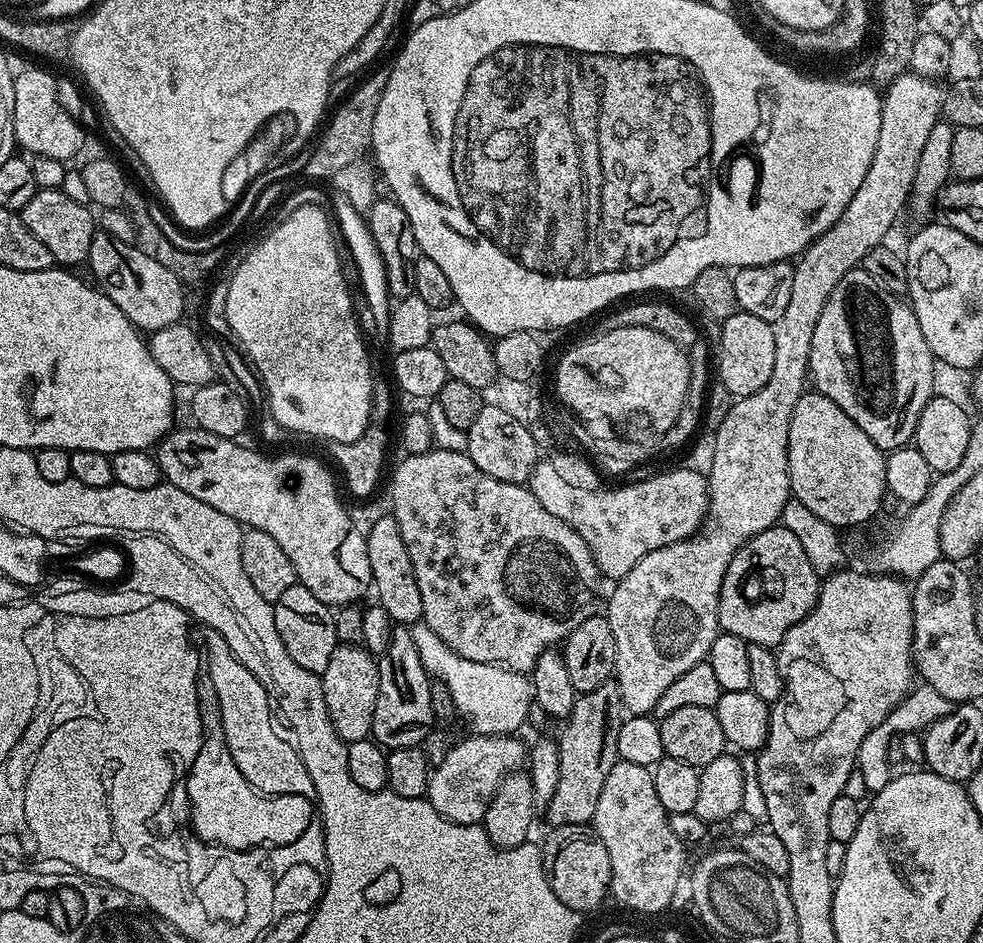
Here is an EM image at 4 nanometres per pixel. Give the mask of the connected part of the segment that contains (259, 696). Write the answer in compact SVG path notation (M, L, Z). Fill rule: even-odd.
M210 631L205 636L211 653L210 678L214 678L214 690L218 690L218 702L222 710L222 730L226 730L226 746L234 758L234 766L242 770L242 778L259 792L267 788L282 788L284 796L288 790L310 790L310 774L296 752L291 739L280 737L278 729L272 725L274 705L268 699L266 690L246 666L226 646L222 634Z

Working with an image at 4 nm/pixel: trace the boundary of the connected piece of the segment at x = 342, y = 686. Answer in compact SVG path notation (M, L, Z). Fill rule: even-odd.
M340 644L330 654L330 662L320 676L322 694L326 694L326 710L330 710L330 722L334 730L346 742L366 740L372 735L374 722L374 706L378 702L378 682L380 681L380 666L377 657L373 656L367 648L354 644Z

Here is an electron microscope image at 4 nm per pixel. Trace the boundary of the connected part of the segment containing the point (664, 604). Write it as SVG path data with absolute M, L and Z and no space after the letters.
M909 70L888 85L880 101L880 125L878 146L874 146L874 162L858 186L858 194L850 198L850 206L842 210L842 218L823 232L805 252L801 252L794 264L794 283L790 303L772 325L774 330L774 371L762 390L749 396L739 397L733 403L730 414L714 433L716 445L712 448L712 465L706 468L708 478L708 515L705 516L702 531L682 542L662 546L662 550L650 550L621 580L615 581L612 597L606 600L606 615L610 630L614 630L616 643L616 671L614 679L620 691L620 703L633 716L651 713L652 707L662 694L680 675L686 674L690 666L706 659L714 638L721 631L718 602L724 575L734 554L747 540L762 534L762 530L775 528L781 523L784 508L790 499L790 478L788 477L788 435L790 418L798 398L802 398L810 380L810 342L814 342L814 326L818 326L818 314L826 306L826 298L834 294L834 286L842 282L848 272L861 267L870 250L881 247L888 231L896 224L900 211L910 204L914 174L918 170L918 158L922 158L922 146L930 130L944 110L945 89L939 88L935 79L918 76Z

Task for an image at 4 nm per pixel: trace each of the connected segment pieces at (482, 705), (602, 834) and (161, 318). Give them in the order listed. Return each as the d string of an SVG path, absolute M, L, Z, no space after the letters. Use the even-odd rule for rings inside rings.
M423 622L411 625L414 647L418 649L418 658L422 658L422 666L428 671L429 677L435 678L439 683L450 690L450 698L454 698L454 706L461 717L468 719L468 724L473 733L478 736L510 736L519 733L519 728L528 720L528 711L534 708L534 693L532 691L532 681L523 672L511 672L509 668L498 664L479 664L470 662L470 658L462 658L430 626Z
M617 759L610 774L606 774L591 827L608 846L612 867L611 895L614 900L616 896L618 903L636 912L660 912L670 907L680 879L683 876L685 879L686 845L678 842L678 834L670 830L669 815L654 791L652 768Z
M97 231L94 242L90 242L90 254L86 261L92 267L91 279L95 287L130 318L135 328L151 334L171 324L181 323L184 312L185 285L170 270L166 270L164 261L142 254L136 244L127 245L110 233ZM96 279L96 280L95 280Z

